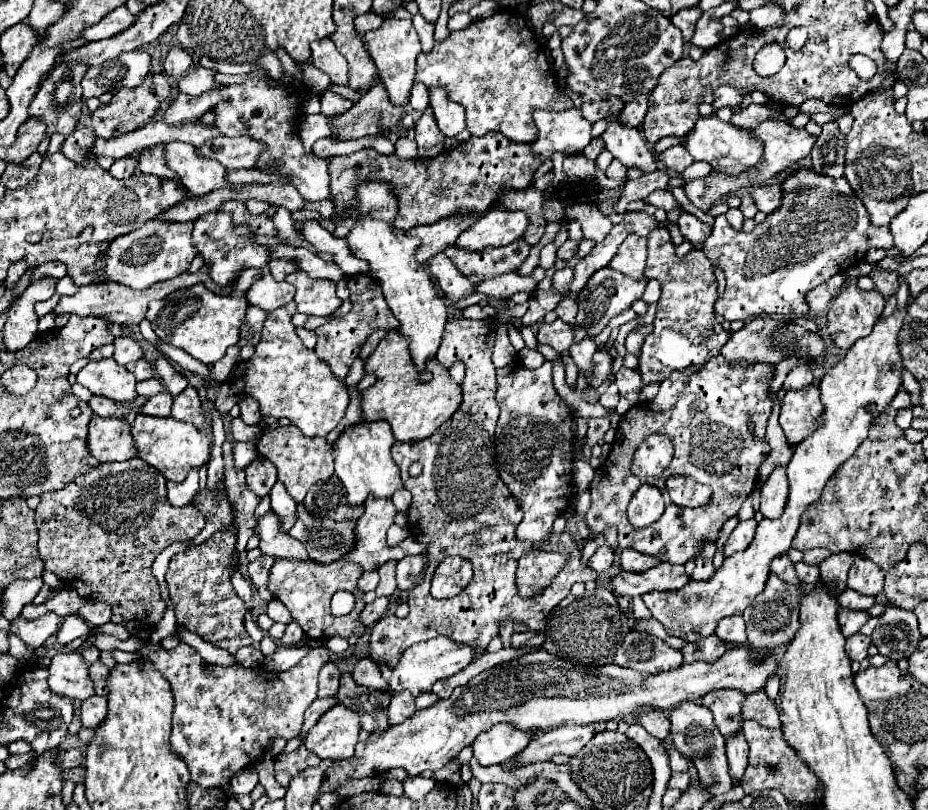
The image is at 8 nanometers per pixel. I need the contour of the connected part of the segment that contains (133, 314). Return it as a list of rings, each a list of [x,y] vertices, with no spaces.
[[[202,267],[198,269],[196,273],[184,273],[184,275],[178,275],[178,279],[168,279],[166,283],[156,283],[154,287],[148,287],[144,291],[134,291],[130,287],[122,287],[120,283],[92,283],[92,285],[86,285],[86,287],[78,287],[78,293],[72,295],[72,297],[60,297],[58,305],[54,307],[54,315],[80,315],[80,317],[86,317],[86,315],[94,315],[94,317],[104,317],[106,321],[110,323],[118,323],[118,325],[138,325],[144,315],[146,315],[146,309],[148,309],[148,303],[152,299],[164,299],[168,297],[170,293],[178,291],[178,289],[186,289],[186,287],[192,287],[196,283],[204,283],[208,289],[214,289],[214,281],[210,279],[210,273],[208,273],[208,267]]]

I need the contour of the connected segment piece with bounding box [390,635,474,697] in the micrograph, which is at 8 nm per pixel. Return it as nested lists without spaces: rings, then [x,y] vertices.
[[[438,635],[434,639],[428,639],[424,643],[416,643],[412,647],[408,647],[402,655],[400,661],[392,667],[392,691],[410,691],[414,697],[418,697],[420,693],[432,691],[432,685],[440,679],[448,679],[452,675],[456,675],[458,671],[462,671],[470,661],[472,661],[474,649],[466,647],[466,645],[458,645],[452,639],[448,639],[446,635]]]

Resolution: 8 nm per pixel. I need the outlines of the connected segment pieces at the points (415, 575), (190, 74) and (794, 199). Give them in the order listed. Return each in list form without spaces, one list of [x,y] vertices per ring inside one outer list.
[[[424,555],[404,557],[396,563],[396,581],[400,589],[412,589],[420,579],[424,571]]]
[[[196,67],[196,69],[186,71],[186,75],[178,81],[178,89],[188,95],[200,95],[200,93],[208,91],[210,87],[218,87],[214,83],[214,71],[204,69],[204,67]]]
[[[808,167],[798,169],[782,187],[782,207],[772,211],[752,233],[742,233],[718,215],[712,225],[712,235],[702,245],[706,257],[722,269],[726,289],[716,299],[714,311],[726,321],[748,321],[758,315],[806,315],[808,291],[822,285],[836,273],[864,261],[870,249],[890,249],[892,235],[888,227],[874,227],[862,201],[854,195],[844,177],[830,179]]]

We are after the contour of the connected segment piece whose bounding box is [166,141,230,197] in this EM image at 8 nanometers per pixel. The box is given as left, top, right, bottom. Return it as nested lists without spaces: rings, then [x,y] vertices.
[[[168,143],[166,145],[166,163],[174,169],[194,197],[208,195],[210,191],[222,189],[228,183],[226,169],[216,159],[206,159],[196,153],[192,145],[186,143]]]

